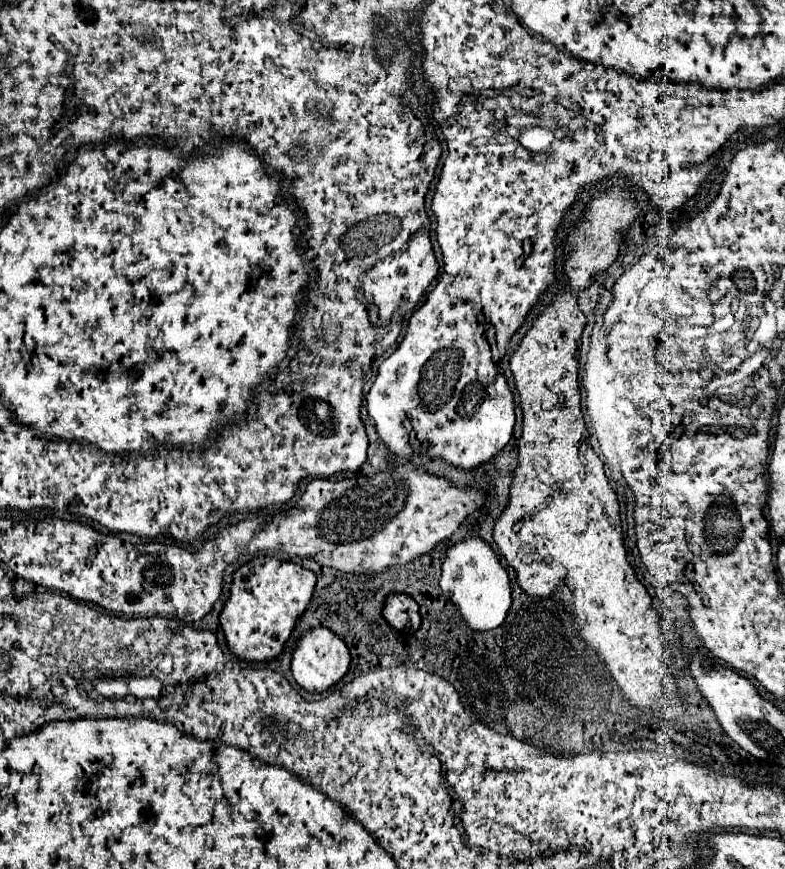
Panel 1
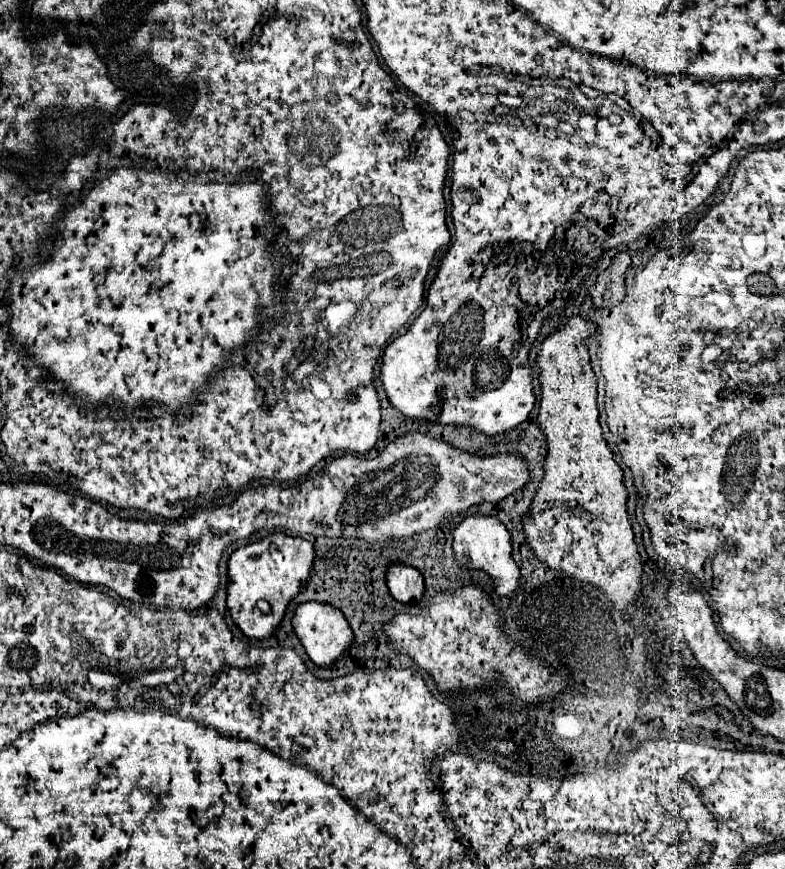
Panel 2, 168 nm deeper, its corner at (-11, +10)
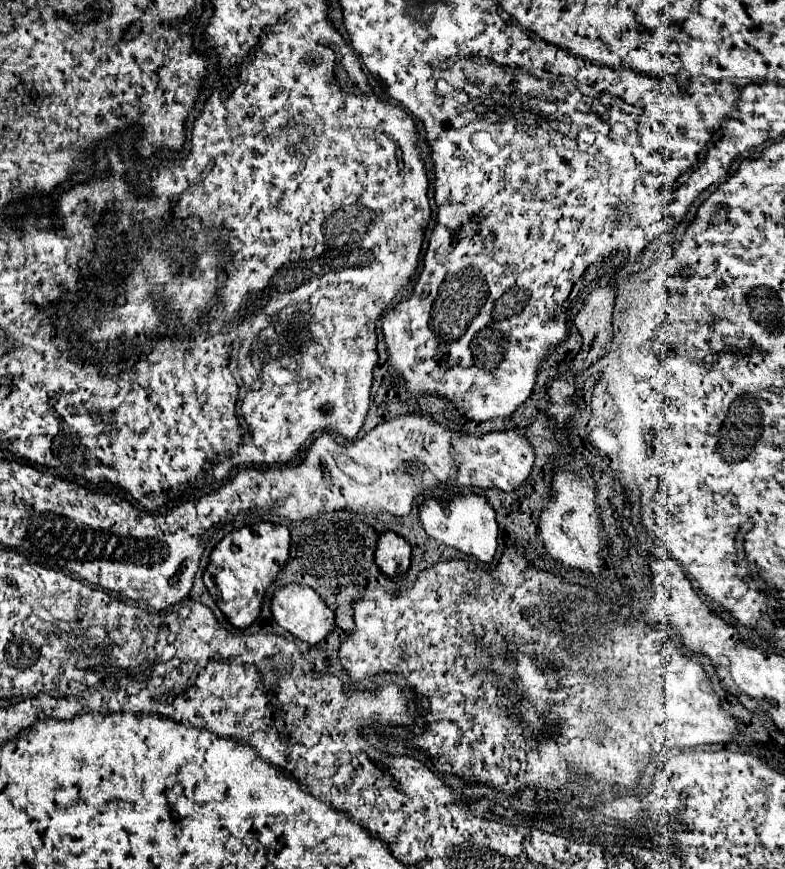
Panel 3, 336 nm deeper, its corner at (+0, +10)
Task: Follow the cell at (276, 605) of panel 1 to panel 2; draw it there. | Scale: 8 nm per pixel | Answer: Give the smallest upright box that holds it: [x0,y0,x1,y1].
[226,535,314,639]

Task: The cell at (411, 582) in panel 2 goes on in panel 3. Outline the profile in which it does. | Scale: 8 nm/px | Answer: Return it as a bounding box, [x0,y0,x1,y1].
[375,531,409,575]

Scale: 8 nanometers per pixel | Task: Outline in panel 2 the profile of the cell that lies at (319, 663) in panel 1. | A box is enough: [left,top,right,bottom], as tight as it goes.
[292,601,354,667]

